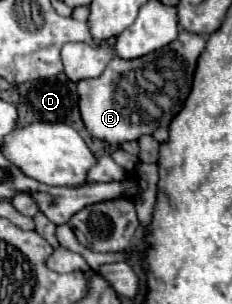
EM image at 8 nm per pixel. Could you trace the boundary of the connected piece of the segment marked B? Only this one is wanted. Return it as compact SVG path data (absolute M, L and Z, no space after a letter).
M182 28L178 38L168 46L134 60L116 56L98 78L80 80L78 108L92 138L110 146L120 146L144 134L154 134L156 128L168 128L190 94L196 62L204 46L206 38L202 34L192 34Z

